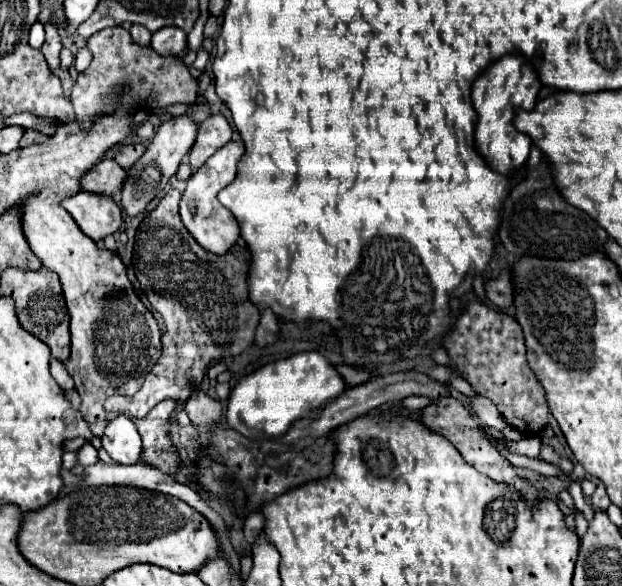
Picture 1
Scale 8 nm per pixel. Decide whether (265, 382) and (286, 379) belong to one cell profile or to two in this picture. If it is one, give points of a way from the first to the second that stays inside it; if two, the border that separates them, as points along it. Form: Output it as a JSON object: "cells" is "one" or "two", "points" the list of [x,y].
{"cells":"one","points":[[276,380]]}

